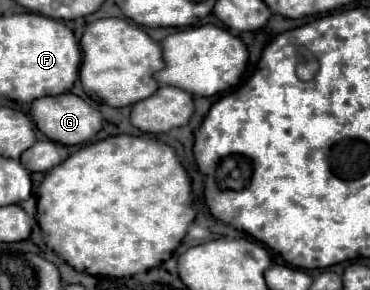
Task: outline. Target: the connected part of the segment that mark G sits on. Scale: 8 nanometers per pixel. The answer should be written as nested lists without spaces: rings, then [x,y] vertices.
[[[73,93],[35,99],[33,107],[31,107],[31,115],[33,115],[33,121],[35,121],[37,129],[41,133],[45,133],[51,141],[61,143],[61,145],[85,143],[91,137],[95,137],[101,131],[101,125],[103,125],[101,113],[97,109],[93,109],[89,103],[85,103],[81,97],[73,95]]]

